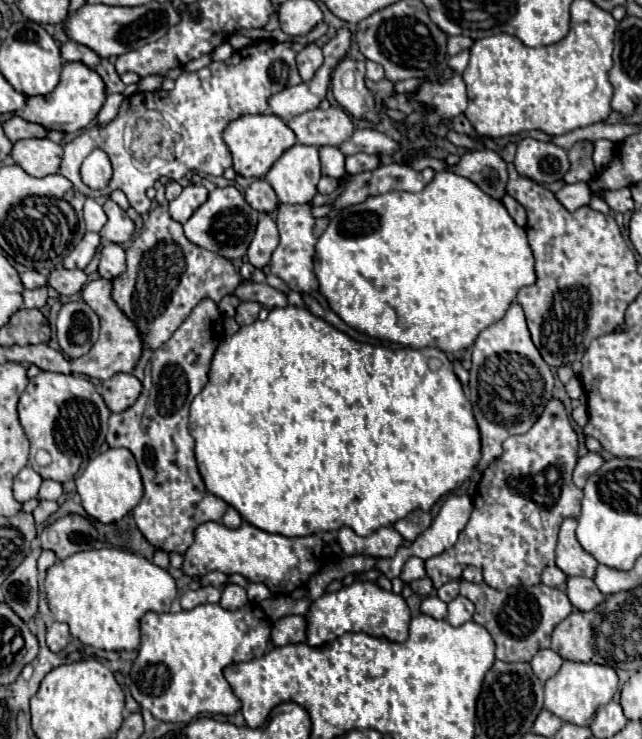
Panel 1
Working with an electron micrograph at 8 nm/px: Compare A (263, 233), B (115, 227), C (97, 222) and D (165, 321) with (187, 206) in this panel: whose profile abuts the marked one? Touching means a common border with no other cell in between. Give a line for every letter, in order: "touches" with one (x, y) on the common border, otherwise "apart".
A: apart
B: apart
C: apart
D: touches (172, 217)

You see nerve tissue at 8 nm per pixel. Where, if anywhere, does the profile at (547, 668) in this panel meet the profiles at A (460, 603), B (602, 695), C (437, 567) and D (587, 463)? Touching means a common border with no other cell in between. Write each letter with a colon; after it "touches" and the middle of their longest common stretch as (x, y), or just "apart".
A: apart
B: touches (557, 672)
C: apart
D: apart

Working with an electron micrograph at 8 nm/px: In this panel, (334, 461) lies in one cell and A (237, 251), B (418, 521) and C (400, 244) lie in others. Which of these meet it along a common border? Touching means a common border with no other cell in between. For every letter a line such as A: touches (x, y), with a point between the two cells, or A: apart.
A: apart
B: touches (408, 513)
C: touches (428, 346)

